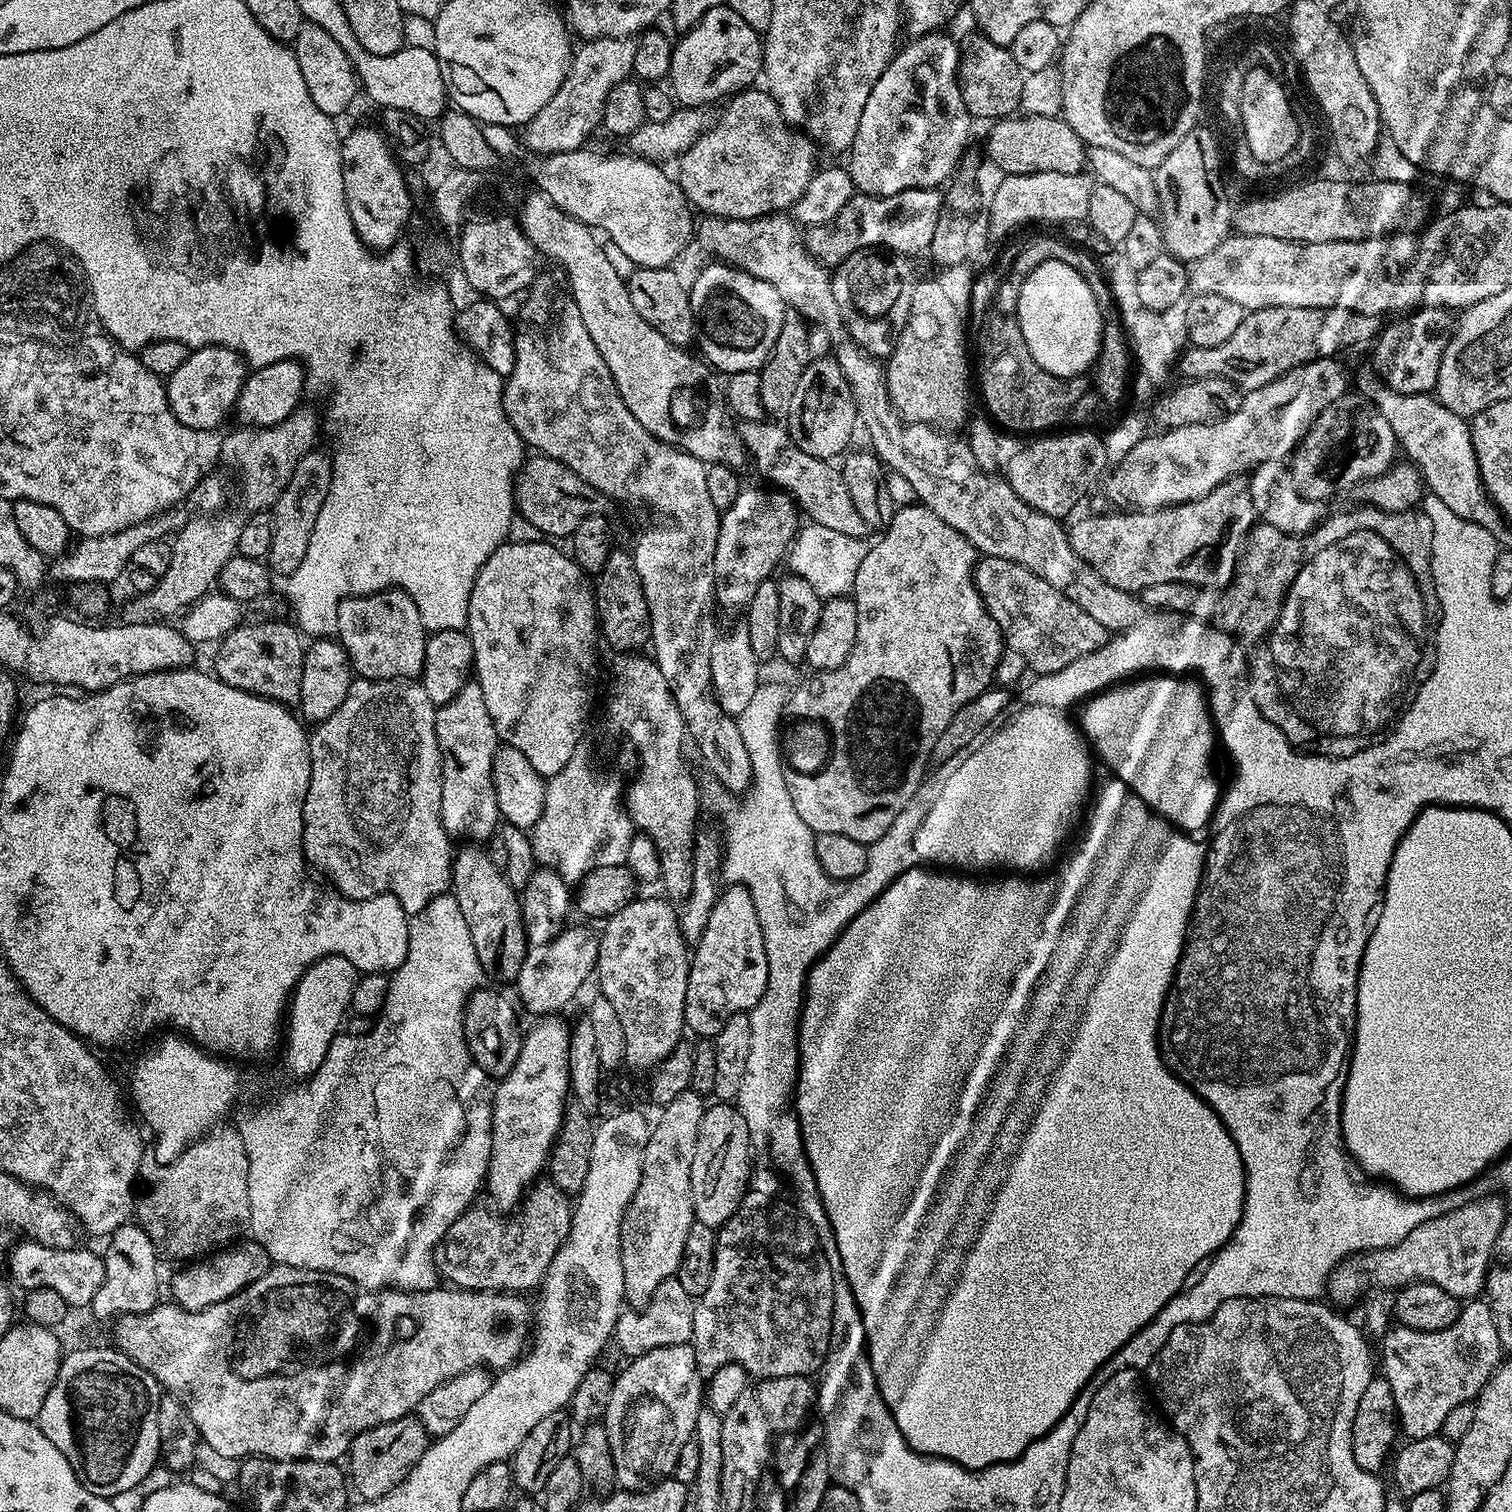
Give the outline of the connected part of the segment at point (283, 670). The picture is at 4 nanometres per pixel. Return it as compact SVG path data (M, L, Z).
M256 618L253 624L245 622L238 625L219 641L214 675L238 690L246 690L285 706L299 705L306 644L301 633L286 621L284 618Z

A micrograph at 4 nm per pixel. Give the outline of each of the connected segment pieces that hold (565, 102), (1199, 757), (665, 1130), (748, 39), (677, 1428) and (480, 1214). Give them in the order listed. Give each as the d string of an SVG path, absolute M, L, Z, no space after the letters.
M604 36L601 40L584 40L581 45L572 53L568 73L562 86L558 86L558 94L554 94L524 126L522 142L533 155L545 156L581 149L592 132L601 127L602 112L610 90L633 75L635 39Z
M1148 674L1143 678L1136 678L1131 682L1121 682L1103 692L1096 693L1080 710L1078 727L1085 741L1090 745L1091 751L1098 757L1099 763L1101 760L1112 771L1109 773L1115 779L1120 780L1134 794L1138 794L1138 798L1142 798L1142 802L1146 802L1154 812L1157 812L1159 816L1163 816L1169 824L1175 824L1180 831L1189 834L1200 834L1196 832L1202 831L1203 828L1205 831L1209 827L1222 795L1222 784L1220 788L1219 782L1216 781L1216 772L1212 769L1212 747L1218 744L1218 736L1214 731L1214 721L1210 715L1210 704L1206 699L1205 689L1195 679L1181 678L1176 674Z
M689 1090L678 1094L674 1102L663 1105L659 1109L660 1121L651 1125L640 1185L624 1211L624 1222L620 1227L624 1298L633 1309L643 1308L662 1282L675 1277L686 1250L686 1236L690 1234L690 1226L696 1223L690 1170L705 1107L705 1097Z
M731 10L706 12L693 28L683 33L682 38L684 44L675 45L674 59L667 75L667 79L672 80L670 88L677 105L704 108L757 83L758 69L764 62L764 46L758 42L755 30L742 22L738 14Z
M691 1343L650 1350L629 1359L627 1363L615 1377L613 1393L610 1394L610 1402L605 1408L602 1423L610 1442L617 1477L621 1481L659 1482L675 1473L682 1446L686 1446L686 1442L693 1439L698 1410L706 1400L706 1384L698 1370L698 1362L694 1360Z
M544 1178L528 1189L526 1199L511 1214L497 1214L491 1207L467 1208L436 1250L439 1275L449 1285L470 1292L528 1294L531 1288L539 1289L554 1254L572 1230L573 1207L569 1193Z

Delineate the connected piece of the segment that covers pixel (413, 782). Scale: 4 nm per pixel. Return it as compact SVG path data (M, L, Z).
M353 679L342 706L330 714L321 724L311 729L308 737L310 750L310 786L304 803L304 859L313 869L325 872L332 879L331 887L349 900L365 900L371 896L390 893L409 914L421 912L436 896L445 895L452 883L453 841L442 826L442 764L436 733L437 705L430 702L426 690L419 682L410 680Z

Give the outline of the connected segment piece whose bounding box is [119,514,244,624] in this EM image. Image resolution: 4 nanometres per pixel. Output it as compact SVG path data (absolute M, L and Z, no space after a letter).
M200 514L195 518L197 520L189 519L187 523L185 523L184 527L179 529L175 533L174 539L171 541L172 545L172 553L170 554L170 567L166 569L166 574L164 576L159 577L157 579L156 585L154 586L154 590L150 590L149 592L141 592L139 594L133 595L131 598L133 600L128 600L124 604L124 609L121 610L119 619L126 624L155 624L157 622L167 621L168 616L176 616L179 617L181 613L185 610L192 607L193 604L196 603L197 600L200 600L202 597L209 595L213 591L214 585L219 581L220 571L222 570L222 566L226 566L226 562L230 562L230 558L232 556L237 555L236 547L238 546L238 534L242 534L242 526L244 525L244 520L241 517L236 516L220 516L224 514Z

